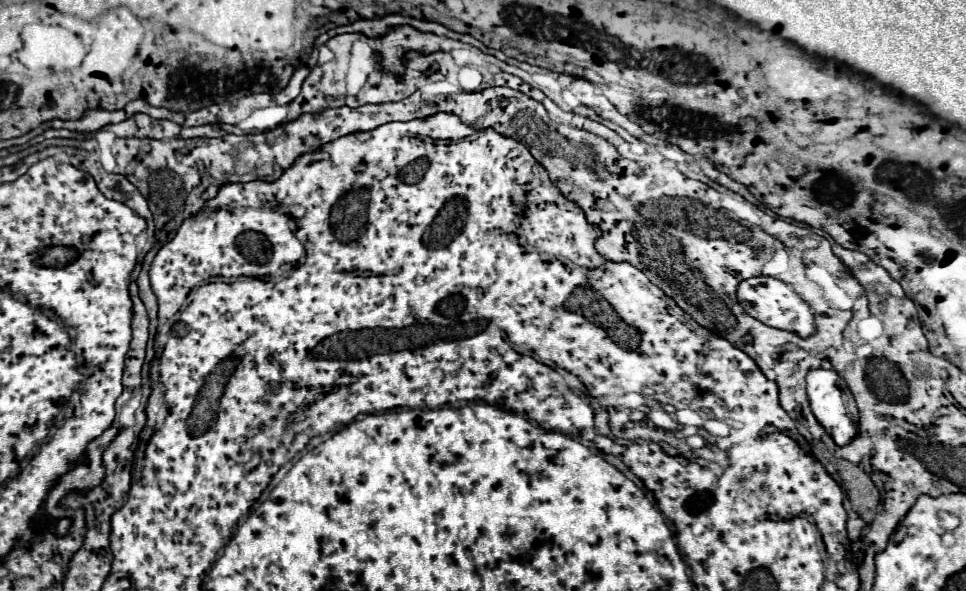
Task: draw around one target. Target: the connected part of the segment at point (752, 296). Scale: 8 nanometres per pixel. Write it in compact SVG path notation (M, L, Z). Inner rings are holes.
M772 276L748 278L748 280L740 282L736 294L738 294L738 300L744 304L744 310L768 326L798 332L800 336L810 336L814 332L812 308L792 290L792 286L784 284L778 278L772 278ZM746 302L750 302L752 305L746 306Z

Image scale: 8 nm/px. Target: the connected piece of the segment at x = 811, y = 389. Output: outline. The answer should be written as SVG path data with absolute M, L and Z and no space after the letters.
M810 370L806 376L806 392L808 392L814 416L826 428L826 432L834 438L834 442L836 444L850 442L858 430L858 410L846 382L834 370Z

